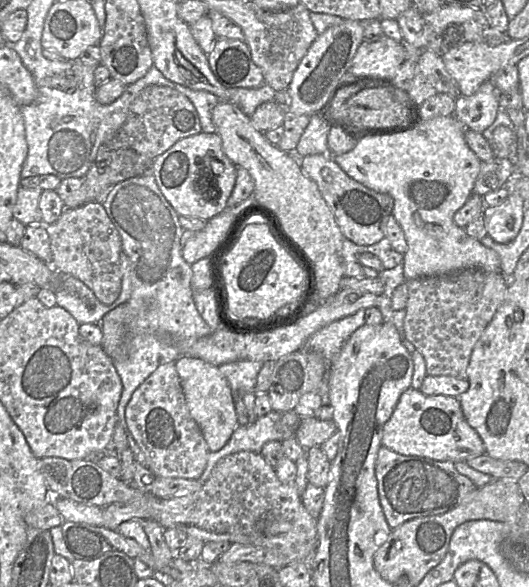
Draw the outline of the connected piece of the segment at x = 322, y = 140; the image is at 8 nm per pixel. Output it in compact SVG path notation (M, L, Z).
M323 113L311 115L308 126L296 147L298 154L302 157L313 154L329 154L327 137L330 128Z

